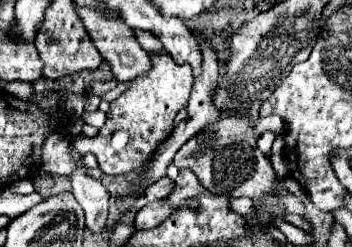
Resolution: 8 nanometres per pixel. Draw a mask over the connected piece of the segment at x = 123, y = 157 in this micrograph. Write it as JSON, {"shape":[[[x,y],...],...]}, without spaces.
{"shape":[[[155,54],[151,56],[151,70],[135,76],[129,88],[109,104],[107,122],[99,134],[95,138],[85,138],[82,135],[72,137],[71,146],[81,154],[85,154],[85,150],[93,152],[101,162],[101,170],[141,170],[145,164],[149,164],[149,156],[153,156],[157,144],[161,144],[161,140],[169,136],[169,130],[173,130],[173,118],[183,106],[187,106],[191,86],[193,68],[189,68],[189,64],[179,66],[169,54]]]}

